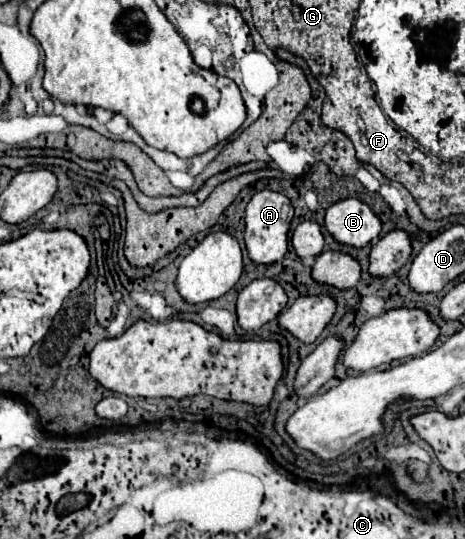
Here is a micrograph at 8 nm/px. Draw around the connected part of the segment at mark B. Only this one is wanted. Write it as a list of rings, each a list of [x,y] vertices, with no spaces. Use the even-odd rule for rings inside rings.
[[[345,198],[327,208],[325,228],[337,242],[361,248],[379,236],[381,220],[359,198]]]

